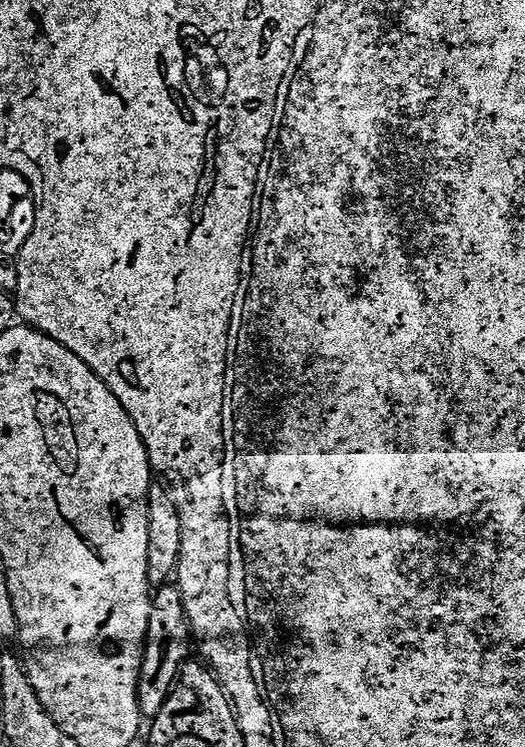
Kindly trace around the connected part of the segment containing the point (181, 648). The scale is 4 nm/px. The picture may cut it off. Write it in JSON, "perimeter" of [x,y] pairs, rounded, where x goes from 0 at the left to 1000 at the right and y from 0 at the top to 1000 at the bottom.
{"perimeter":[[[307,786],[290,799],[282,858],[274,861],[274,885],[263,918],[267,952],[276,960],[297,960],[316,945],[318,934],[345,905],[350,889],[362,884],[358,871],[364,867],[370,867],[370,847],[358,833],[358,822],[350,815],[350,802],[343,799],[341,786]]]}

